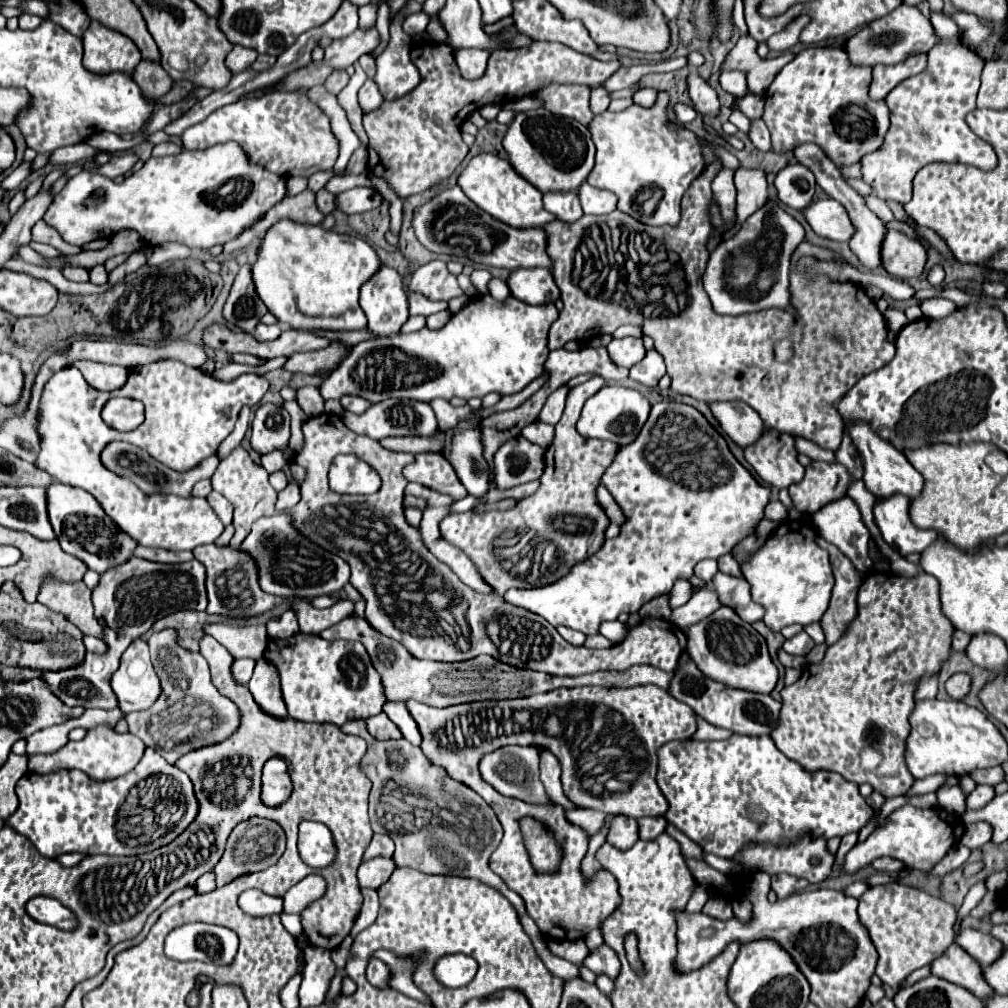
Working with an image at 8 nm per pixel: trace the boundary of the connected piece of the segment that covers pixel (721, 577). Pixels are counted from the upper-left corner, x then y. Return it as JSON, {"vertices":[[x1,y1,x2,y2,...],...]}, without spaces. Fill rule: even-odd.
{"vertices":[[718,571,712,579,712,589,718,593,720,603,734,609,736,615,746,623,754,623,764,617,764,607,752,601,750,585,744,577,734,577]]}

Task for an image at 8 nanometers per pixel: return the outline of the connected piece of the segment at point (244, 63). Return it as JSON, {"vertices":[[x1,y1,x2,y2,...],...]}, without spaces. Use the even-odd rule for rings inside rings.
{"vertices":[[234,47,230,51,230,55,226,57,226,67,232,71,232,73,238,73,242,69,248,69,254,59,258,57,258,53,254,49,246,49,246,47]]}

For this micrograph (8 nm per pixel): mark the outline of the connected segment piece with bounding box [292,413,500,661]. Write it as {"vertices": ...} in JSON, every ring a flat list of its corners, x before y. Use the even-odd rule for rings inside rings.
{"vertices":[[330,413,310,417,302,425,302,433,306,443,304,449,294,457,294,463,306,467,308,477,302,485,302,501,292,507,294,525,302,531,302,535,320,547,334,551,352,567,352,587,358,589,366,601,368,623,382,635,400,641,418,659,466,661,480,653,500,659,500,651,490,641,486,629,472,629,474,635,470,635,470,649,466,653,458,651,450,637,422,637,410,631,414,621,418,621,418,609,410,601,410,567,420,555,422,537,418,527,408,525,404,517,402,499,408,481,402,475,402,469,414,461,414,455,390,451,370,437,356,435,344,423,340,423,340,417],[338,453,356,453,356,456,364,459,380,473,382,487,374,495,340,495,330,491,328,469],[344,529,364,529,366,535,350,535]]}

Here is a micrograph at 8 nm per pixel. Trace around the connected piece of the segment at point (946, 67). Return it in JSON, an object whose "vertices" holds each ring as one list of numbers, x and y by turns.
{"vertices":[[930,11,930,21,942,43,928,53,934,55,934,59,930,59,926,71,898,83,886,95,886,105,890,109,890,129,886,133,884,145,874,153,864,155,860,161,864,183,872,185,880,199,908,203,912,197,912,179,924,165,930,163,942,161,988,169,996,167,994,149,974,135,966,125,966,115,976,109,976,95,984,61,958,43,958,25,950,13]]}

